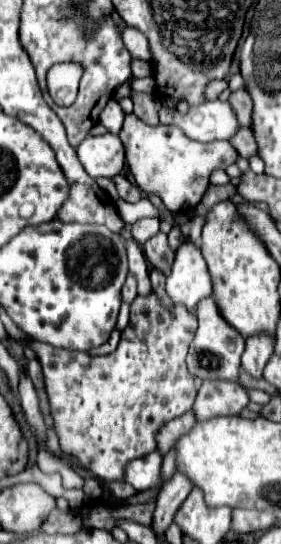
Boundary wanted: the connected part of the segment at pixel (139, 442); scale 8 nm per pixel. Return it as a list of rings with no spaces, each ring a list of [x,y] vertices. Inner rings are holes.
[[[150,293],[148,297],[136,297],[130,307],[130,323],[122,331],[122,339],[116,351],[108,355],[88,355],[80,351],[56,349],[40,341],[26,341],[24,347],[34,349],[42,363],[46,391],[50,399],[50,411],[60,439],[60,449],[72,455],[84,469],[92,471],[106,483],[124,481],[124,467],[136,459],[152,453],[156,445],[156,431],[160,423],[186,413],[196,397],[192,375],[188,375],[186,353],[196,335],[196,313],[186,307],[162,307]]]

